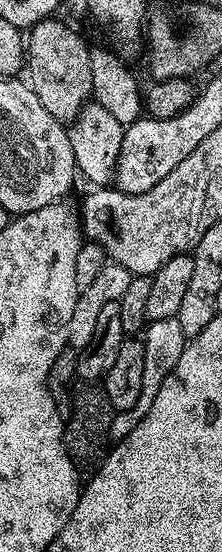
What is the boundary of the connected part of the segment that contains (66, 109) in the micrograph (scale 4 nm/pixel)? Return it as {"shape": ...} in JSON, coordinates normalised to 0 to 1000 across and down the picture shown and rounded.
{"shape":[[[257,33],[171,38],[117,65],[117,145],[243,214],[320,221],[419,179],[405,80]]]}

